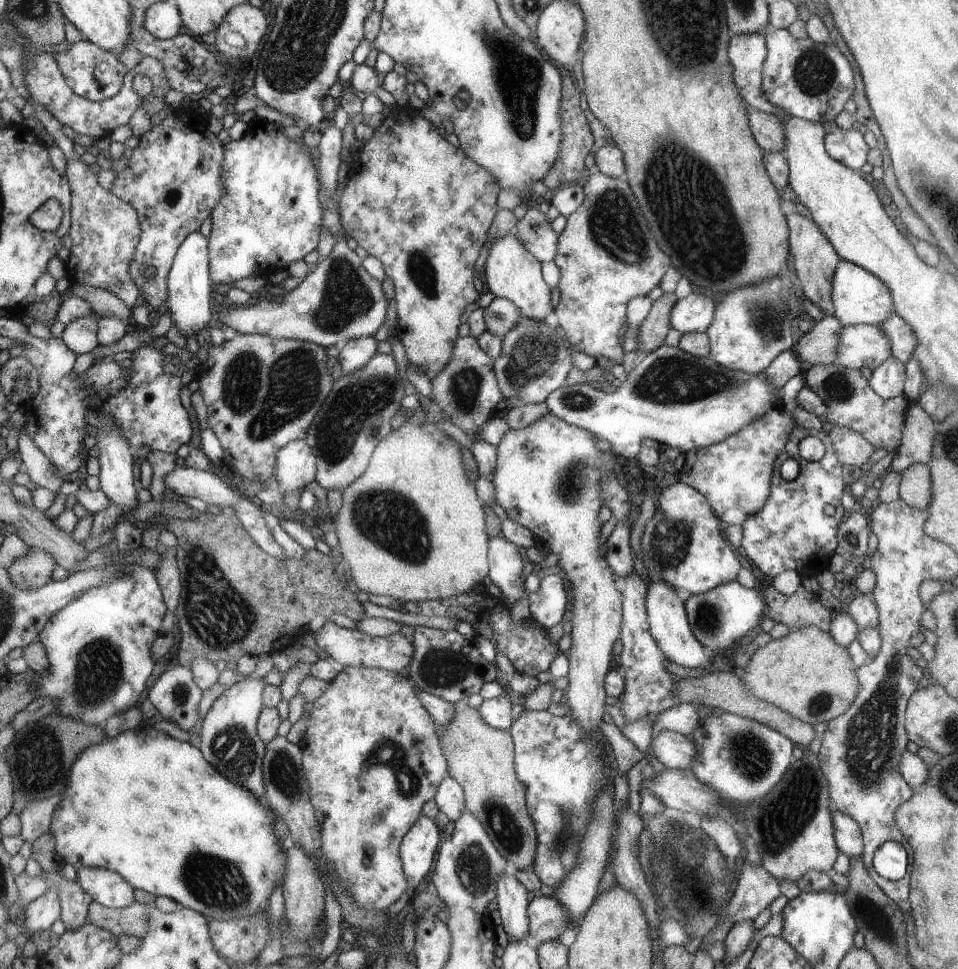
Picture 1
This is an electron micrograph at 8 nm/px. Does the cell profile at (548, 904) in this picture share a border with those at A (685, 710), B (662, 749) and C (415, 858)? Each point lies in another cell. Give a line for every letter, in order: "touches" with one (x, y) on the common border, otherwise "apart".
A: apart
B: apart
C: apart

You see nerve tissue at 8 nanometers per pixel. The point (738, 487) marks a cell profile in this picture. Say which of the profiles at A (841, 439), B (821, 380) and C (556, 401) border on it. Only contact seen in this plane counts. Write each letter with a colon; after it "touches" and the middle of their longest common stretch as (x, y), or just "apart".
A: apart
B: apart
C: touches (731, 434)

